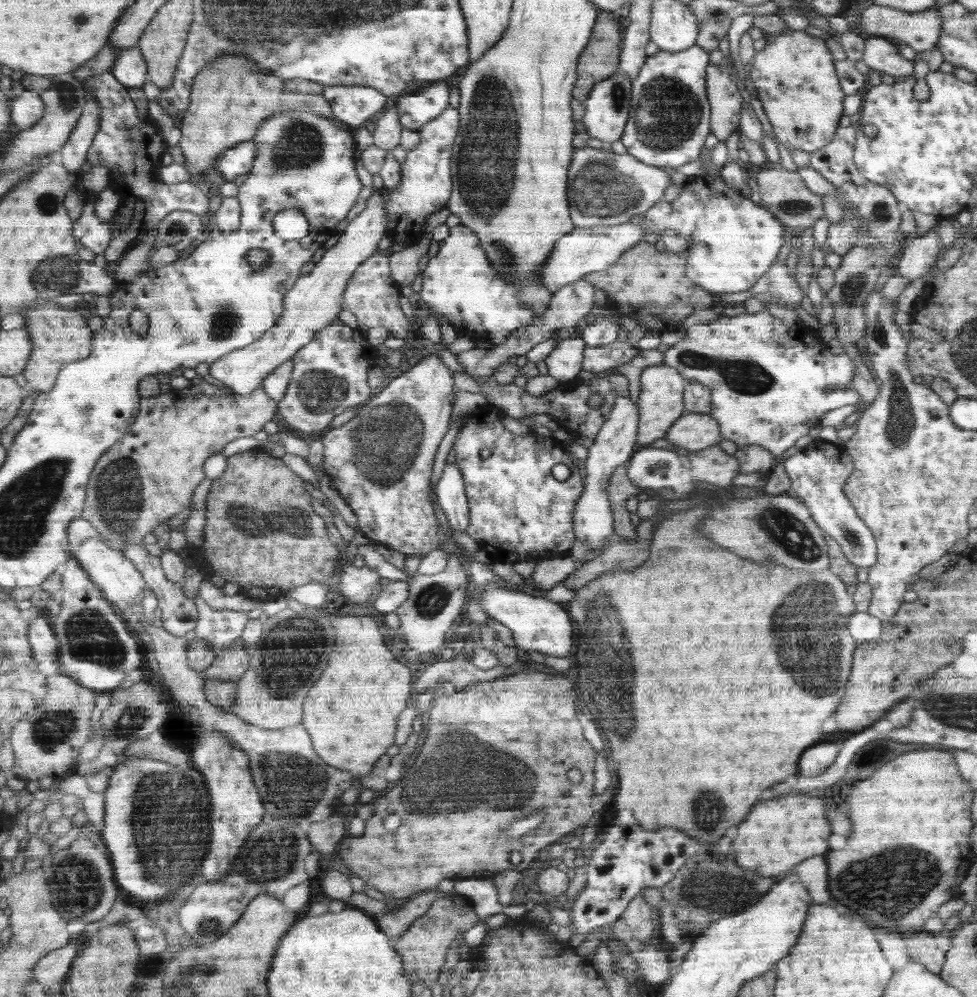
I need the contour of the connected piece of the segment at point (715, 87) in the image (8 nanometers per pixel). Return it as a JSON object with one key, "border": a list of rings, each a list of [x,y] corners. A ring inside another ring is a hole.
{"border":[[[723,62],[720,67],[706,67],[706,88],[712,108],[712,134],[725,142],[735,131],[740,129],[742,96],[738,86],[728,74],[729,67]]]}

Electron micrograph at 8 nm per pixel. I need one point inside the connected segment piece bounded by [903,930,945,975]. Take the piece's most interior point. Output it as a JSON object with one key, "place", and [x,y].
{"place":[923,949]}

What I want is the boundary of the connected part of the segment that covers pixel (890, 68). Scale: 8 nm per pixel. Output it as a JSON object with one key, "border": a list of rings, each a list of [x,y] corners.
{"border":[[[865,37],[862,60],[868,67],[896,76],[910,76],[916,68],[914,61],[900,55],[901,46],[884,37]]]}

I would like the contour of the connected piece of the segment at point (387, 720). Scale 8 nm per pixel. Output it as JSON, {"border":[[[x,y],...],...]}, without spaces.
{"border":[[[338,616],[334,618],[334,630],[338,630],[338,650],[334,650],[334,658],[330,658],[330,666],[326,674],[322,674],[322,682],[310,690],[310,698],[306,698],[306,730],[314,734],[314,750],[330,762],[330,766],[338,766],[340,770],[348,770],[355,780],[372,772],[373,766],[382,758],[388,746],[394,744],[396,722],[406,702],[410,698],[412,674],[410,670],[396,662],[390,650],[384,646],[378,624],[368,616]]]}

